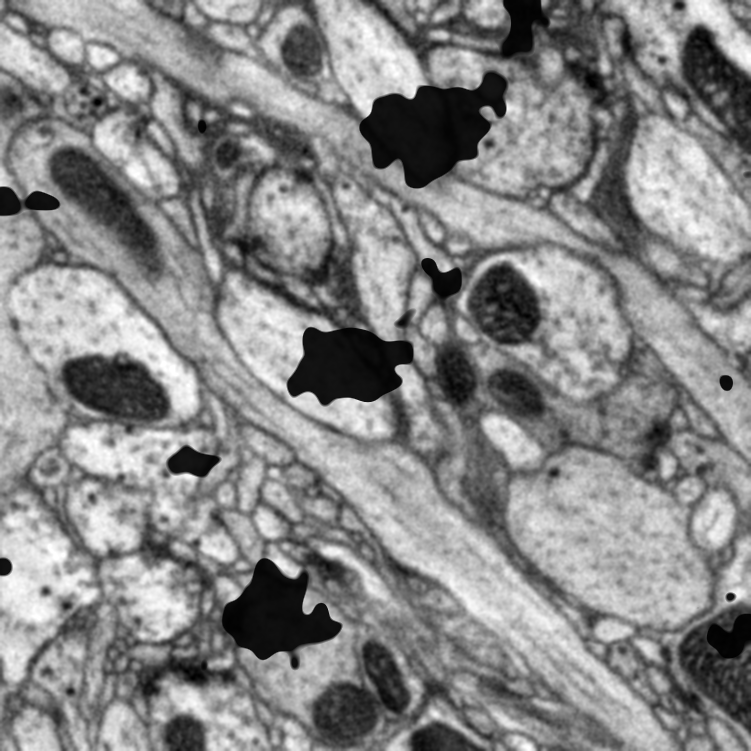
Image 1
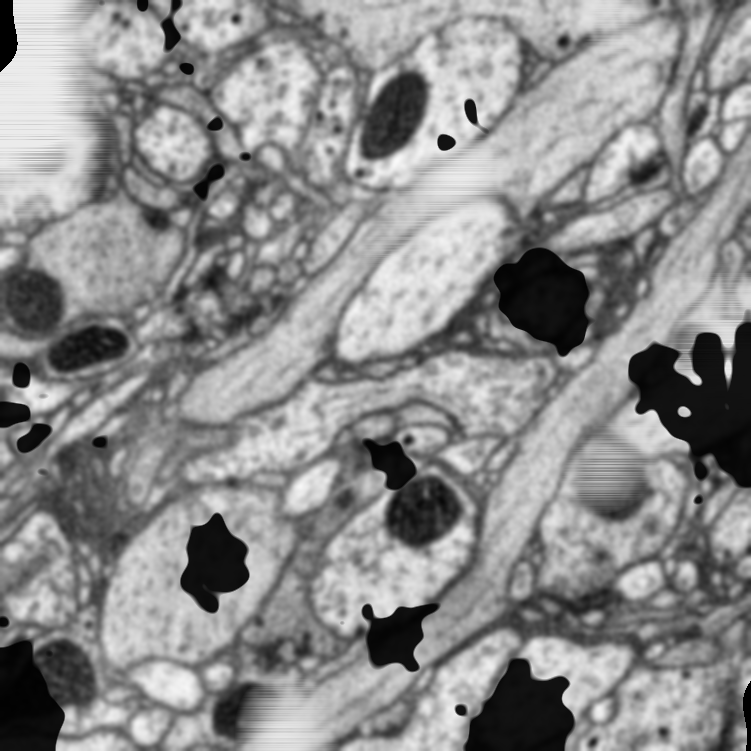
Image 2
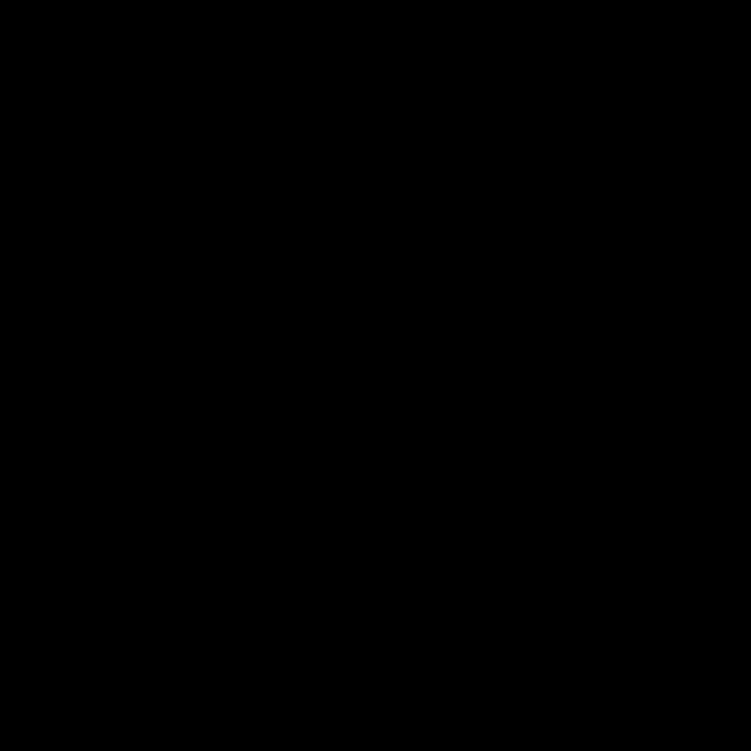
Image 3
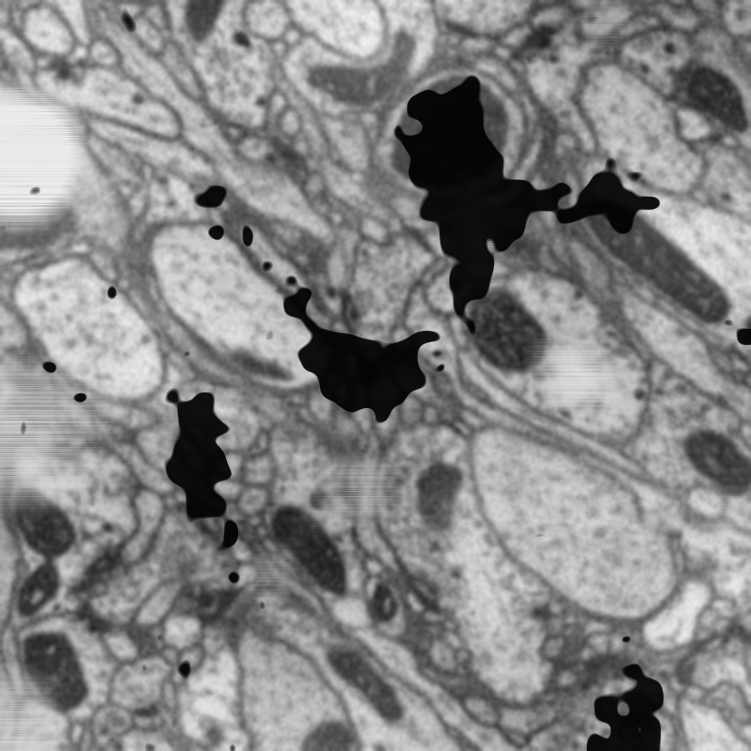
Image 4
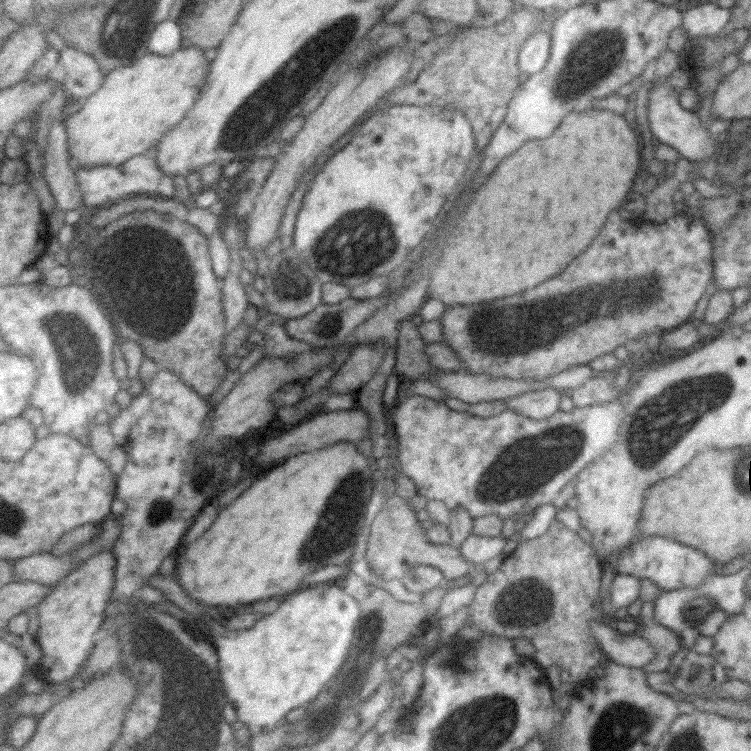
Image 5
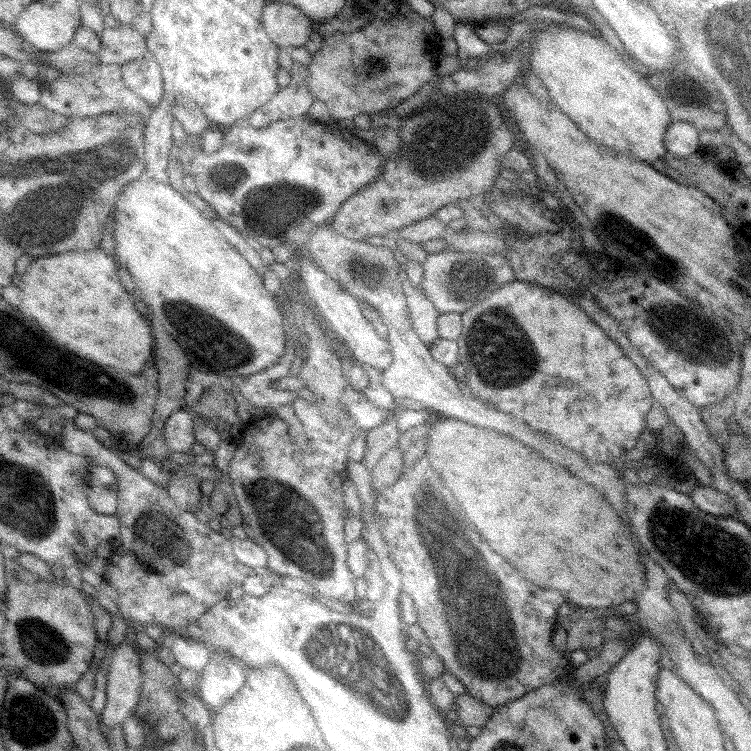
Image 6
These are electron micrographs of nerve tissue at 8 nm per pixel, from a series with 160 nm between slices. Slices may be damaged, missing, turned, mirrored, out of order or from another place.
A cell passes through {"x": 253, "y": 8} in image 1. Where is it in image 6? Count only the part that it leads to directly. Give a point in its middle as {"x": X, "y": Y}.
{"x": 286, "y": 26}

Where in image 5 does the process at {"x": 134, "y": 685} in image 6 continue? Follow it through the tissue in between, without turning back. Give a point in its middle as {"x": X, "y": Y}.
{"x": 632, "y": 651}

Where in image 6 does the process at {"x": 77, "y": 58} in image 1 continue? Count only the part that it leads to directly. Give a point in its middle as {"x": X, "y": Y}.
{"x": 48, "y": 24}

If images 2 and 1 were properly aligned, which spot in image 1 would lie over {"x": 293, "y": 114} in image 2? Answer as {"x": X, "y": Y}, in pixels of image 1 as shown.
{"x": 125, "y": 488}

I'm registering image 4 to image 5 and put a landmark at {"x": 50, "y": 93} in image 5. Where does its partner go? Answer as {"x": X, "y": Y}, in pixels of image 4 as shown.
{"x": 624, "y": 24}

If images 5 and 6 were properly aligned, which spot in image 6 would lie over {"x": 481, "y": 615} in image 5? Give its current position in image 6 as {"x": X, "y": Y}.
{"x": 148, "y": 504}

